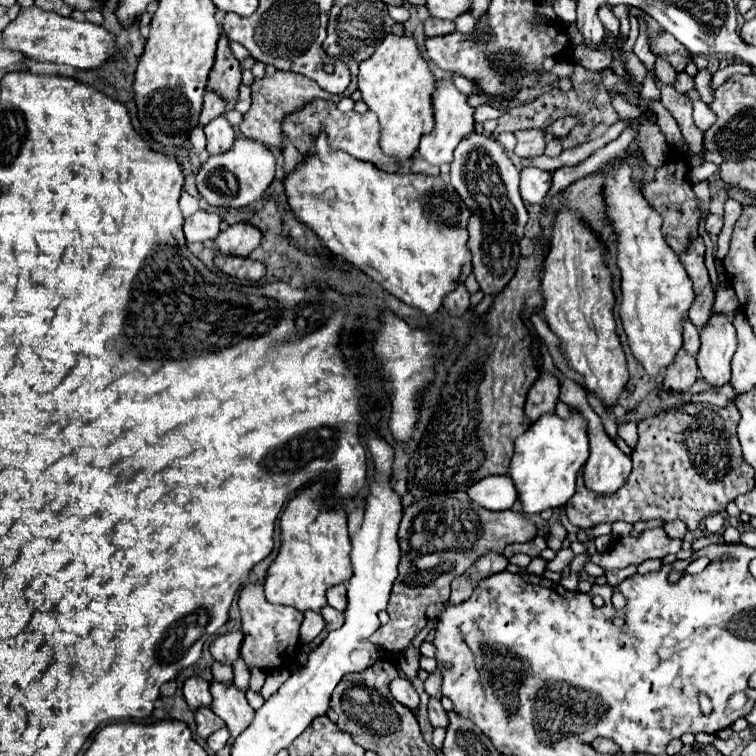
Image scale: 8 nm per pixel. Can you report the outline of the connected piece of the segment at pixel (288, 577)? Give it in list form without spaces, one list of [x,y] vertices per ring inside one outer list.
[[[322,482],[312,484],[288,502],[280,518],[282,546],[264,580],[264,594],[272,604],[292,606],[300,612],[320,612],[328,604],[326,592],[332,586],[348,582],[352,578],[352,544],[346,528],[346,514],[342,510],[330,510],[320,502],[314,502],[314,498],[318,498],[320,494]]]

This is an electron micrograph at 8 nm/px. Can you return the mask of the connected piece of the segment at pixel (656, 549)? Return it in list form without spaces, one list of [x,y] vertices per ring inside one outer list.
[[[652,528],[652,530],[644,530],[638,538],[626,536],[614,540],[606,552],[596,552],[592,556],[578,554],[574,556],[570,568],[574,574],[578,574],[586,562],[594,562],[604,570],[618,570],[630,564],[638,566],[648,558],[664,558],[666,554],[676,554],[680,548],[682,548],[682,540],[668,538],[662,528]]]

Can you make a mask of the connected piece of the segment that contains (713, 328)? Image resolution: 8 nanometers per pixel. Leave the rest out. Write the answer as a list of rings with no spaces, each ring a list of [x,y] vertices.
[[[712,314],[708,326],[700,330],[700,340],[702,346],[696,360],[704,382],[712,388],[730,384],[730,360],[736,352],[732,322],[722,314]]]

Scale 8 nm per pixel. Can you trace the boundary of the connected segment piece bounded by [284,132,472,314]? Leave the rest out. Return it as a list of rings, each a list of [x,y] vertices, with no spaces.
[[[320,132],[312,140],[312,152],[302,156],[302,162],[284,178],[284,192],[296,220],[306,224],[332,254],[342,256],[346,262],[354,264],[374,282],[384,286],[392,296],[424,314],[434,314],[442,306],[444,296],[472,272],[470,252],[466,246],[466,222],[470,210],[450,182],[440,176],[406,172],[388,174],[370,162],[334,150],[328,144],[328,136]]]

